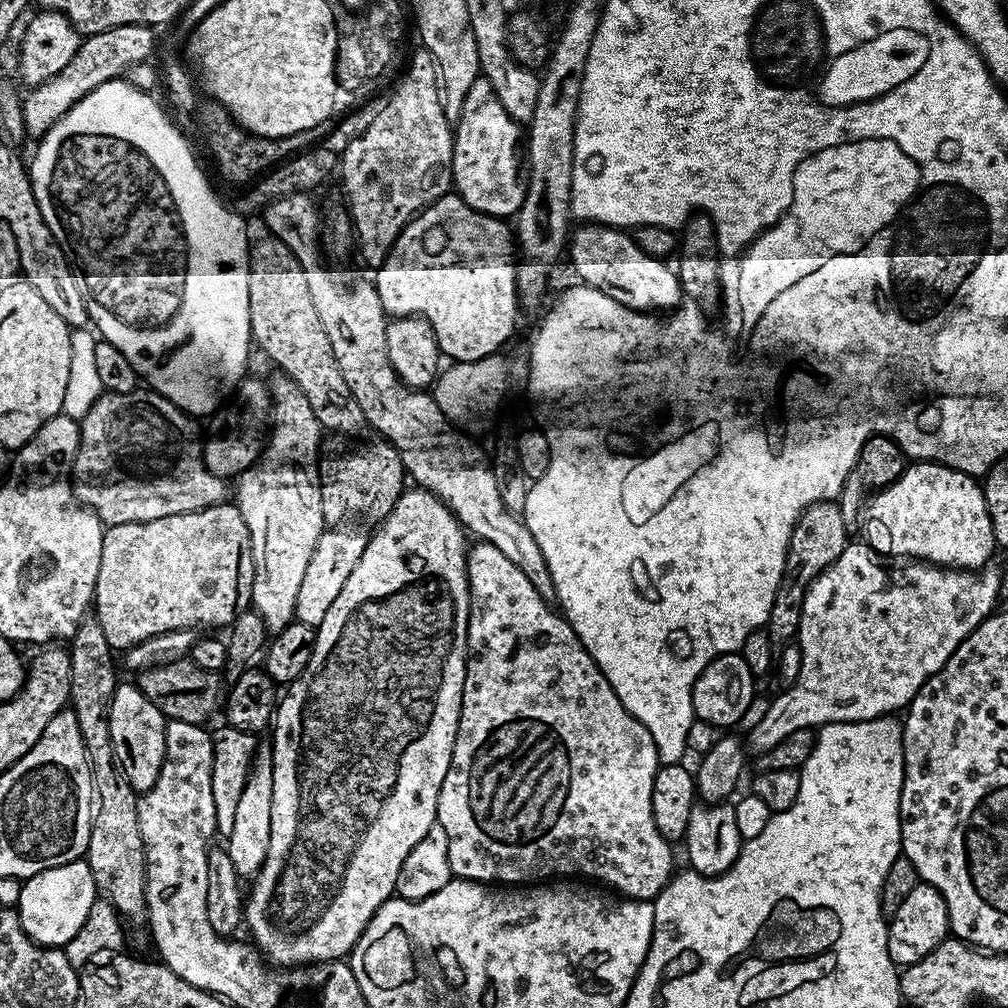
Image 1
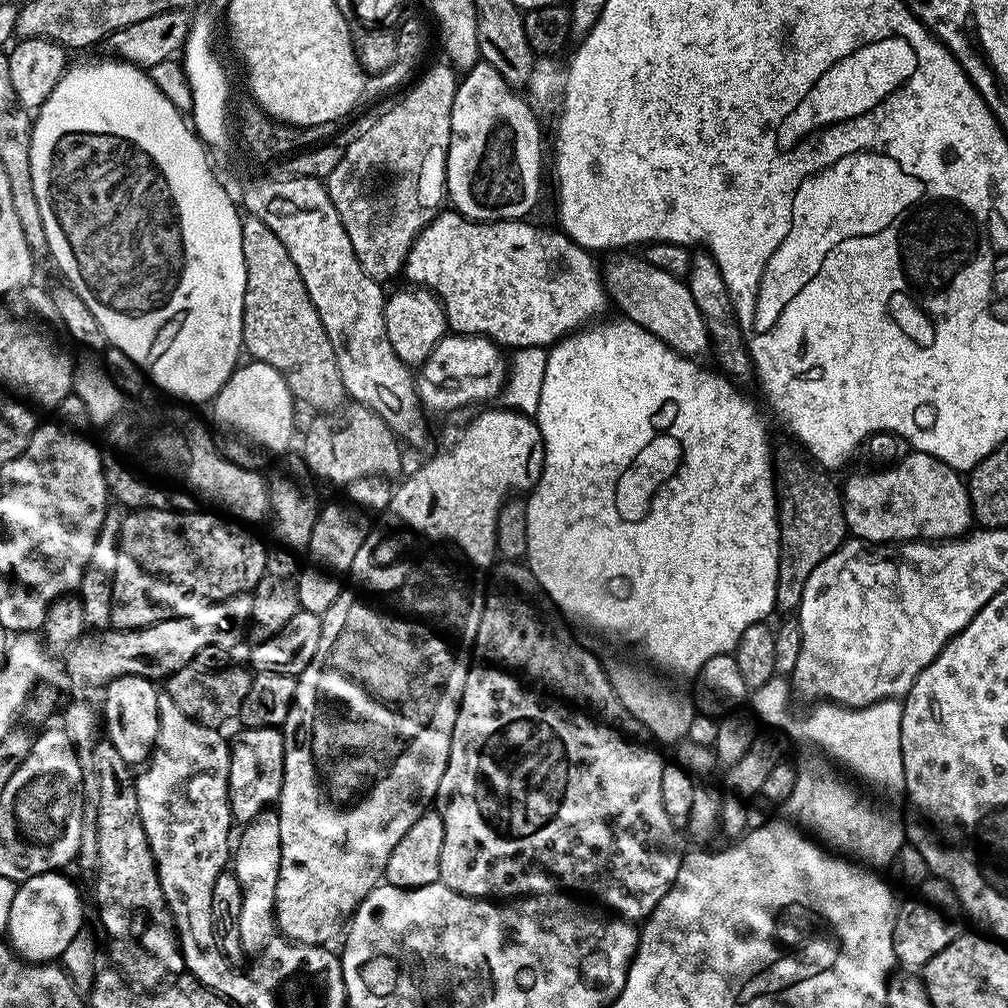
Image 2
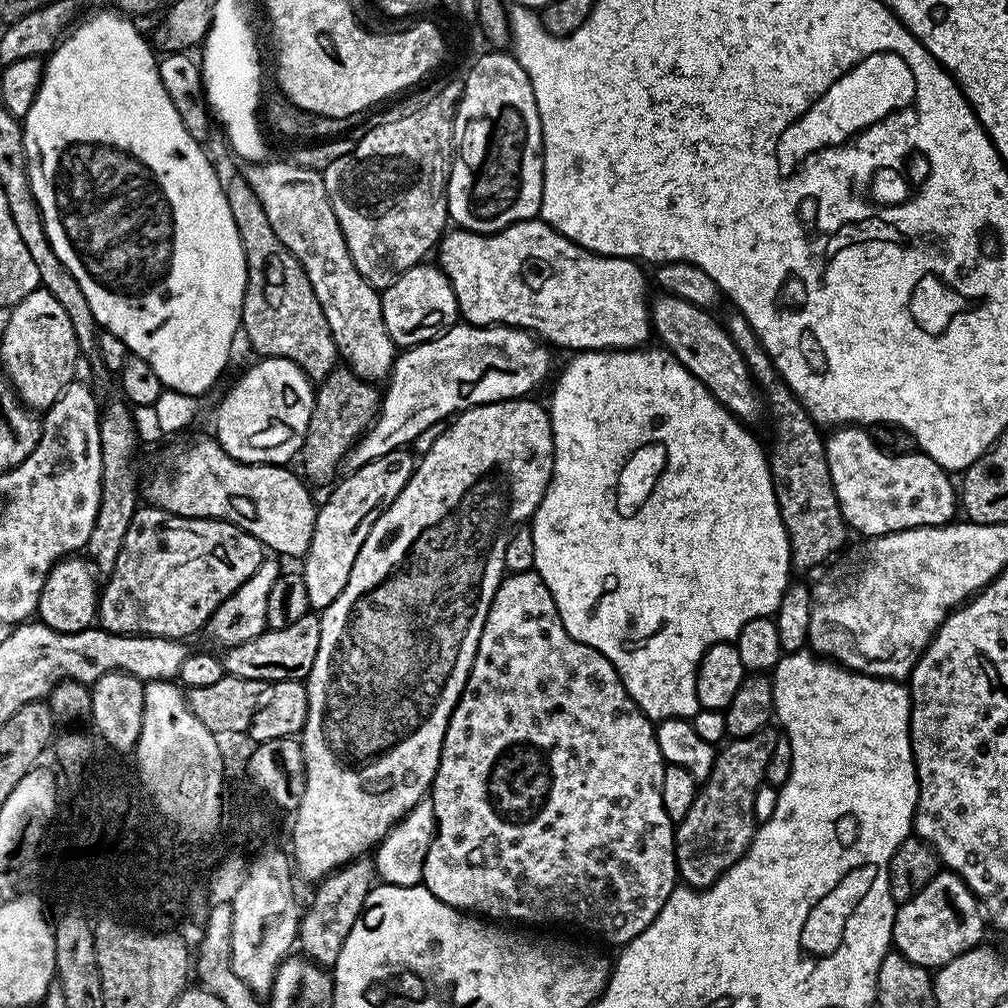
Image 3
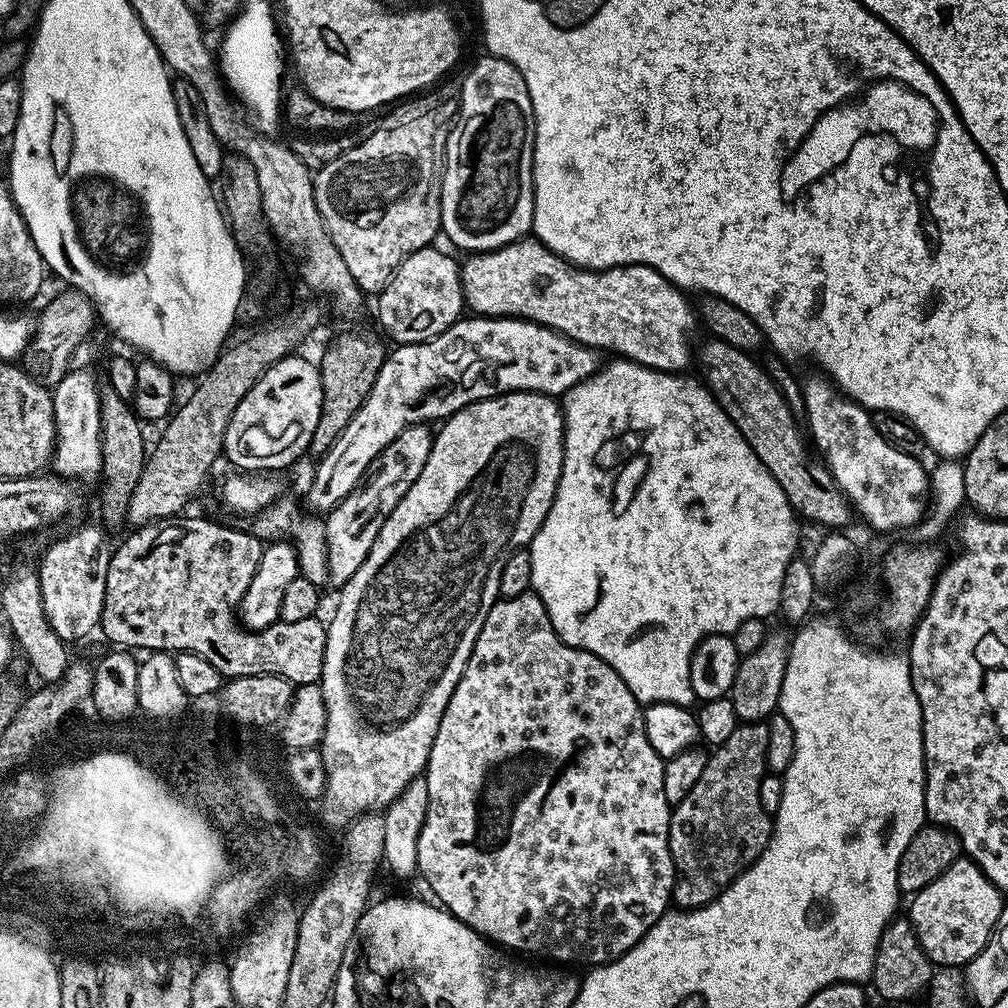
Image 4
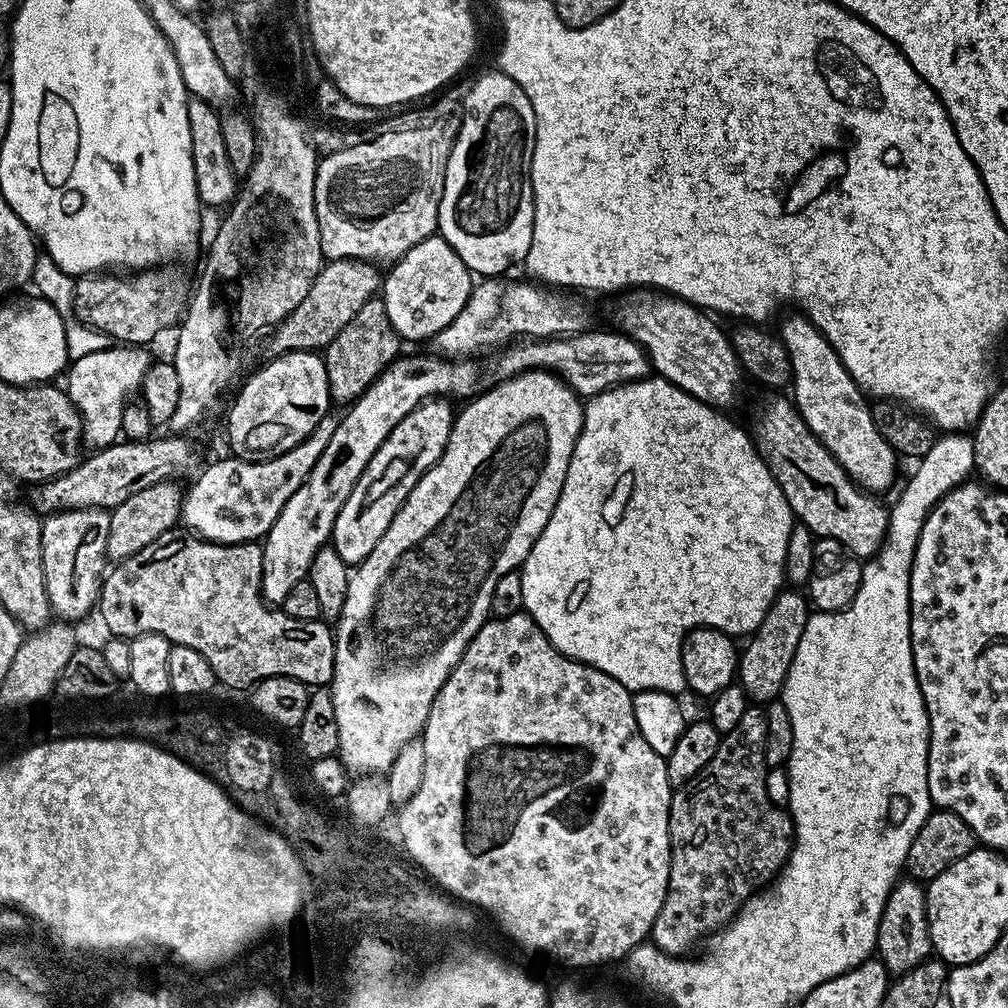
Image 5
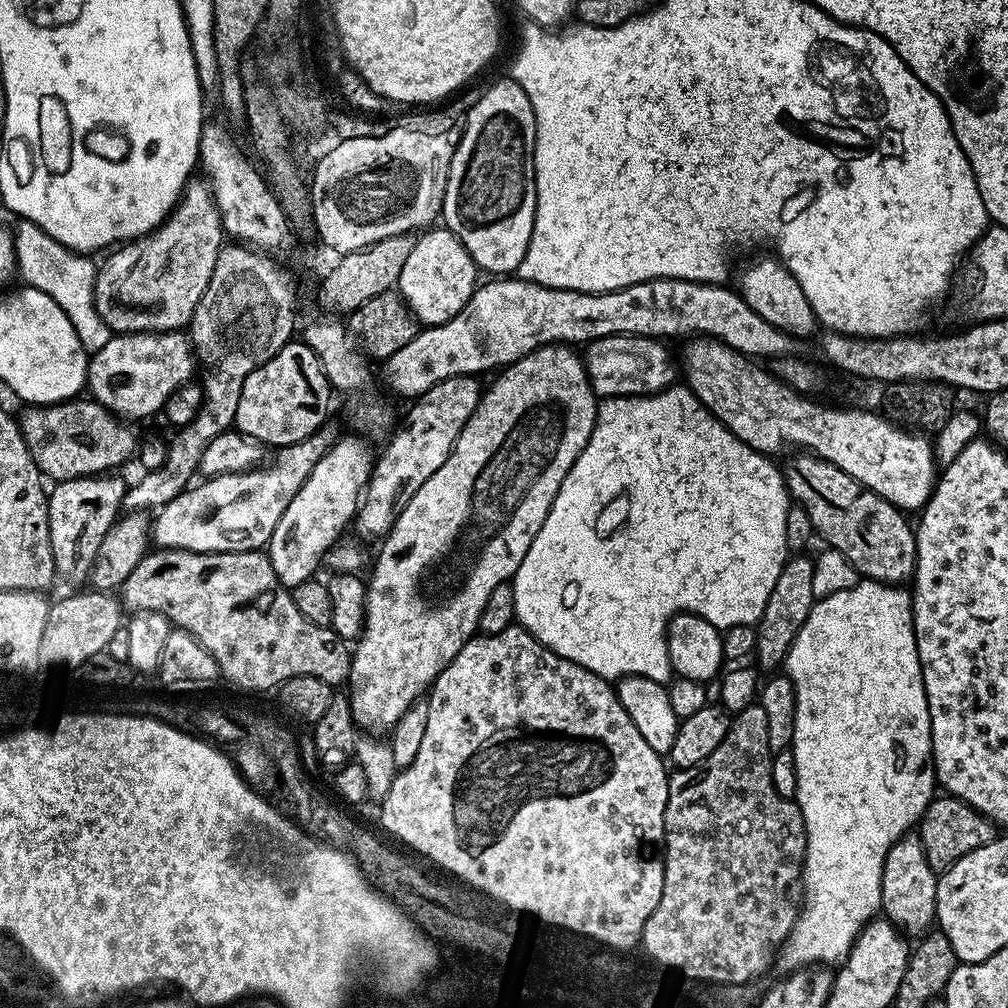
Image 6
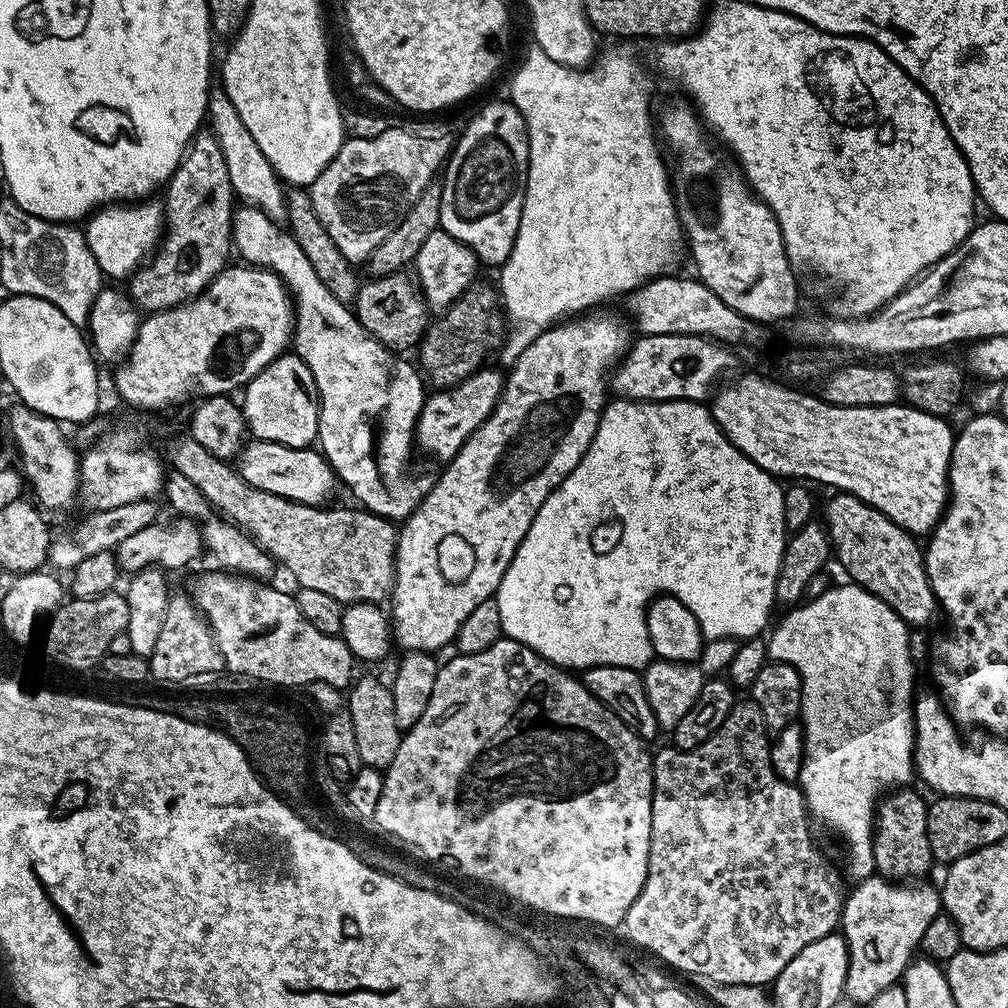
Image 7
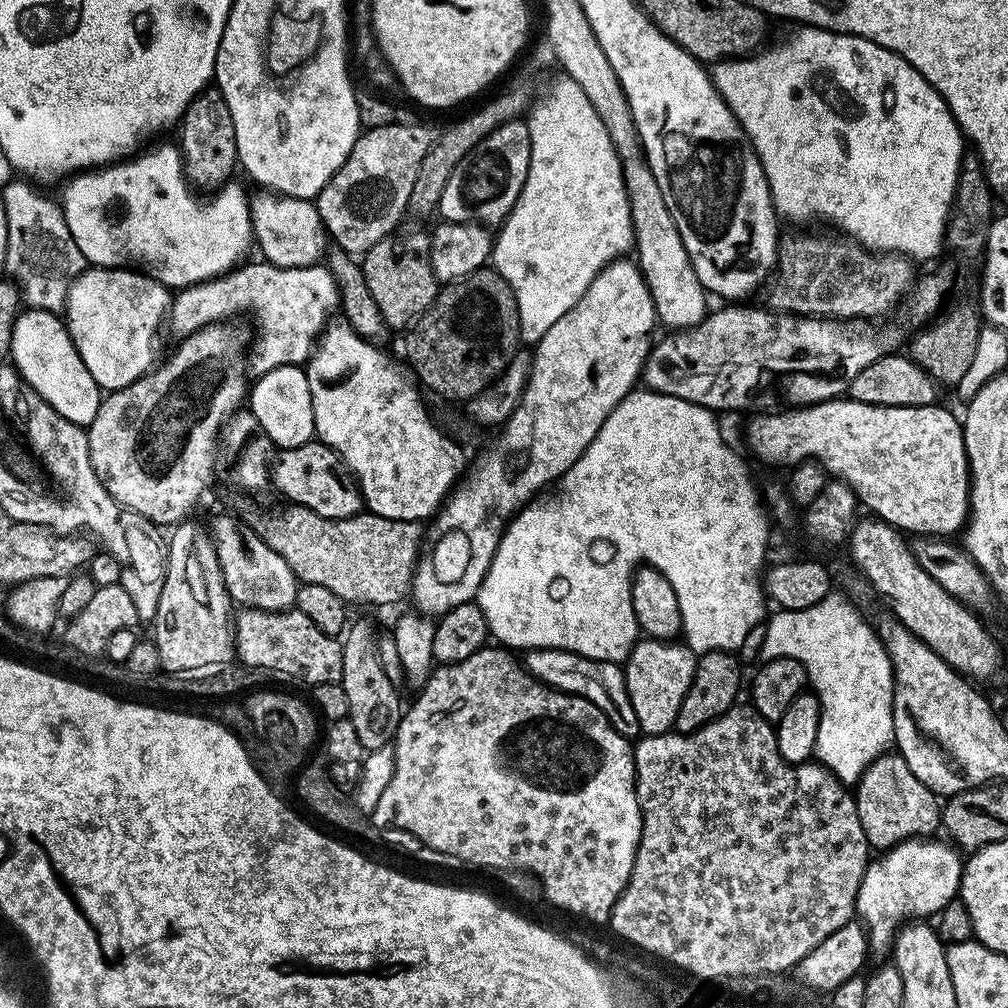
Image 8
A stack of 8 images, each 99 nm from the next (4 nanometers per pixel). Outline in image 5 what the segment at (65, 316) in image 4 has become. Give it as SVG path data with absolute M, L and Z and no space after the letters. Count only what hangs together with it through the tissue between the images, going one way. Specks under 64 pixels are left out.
M160 266L155 270L140 270L133 280L123 280L120 274L85 274L75 281L72 310L81 323L106 332L124 346L148 346L163 328L177 323L185 314L186 299L190 288L184 285L184 276L172 266Z

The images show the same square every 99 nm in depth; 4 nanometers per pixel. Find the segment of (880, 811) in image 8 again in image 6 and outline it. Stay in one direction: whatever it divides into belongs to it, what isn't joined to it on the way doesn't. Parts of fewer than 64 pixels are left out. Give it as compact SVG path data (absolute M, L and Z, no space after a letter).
M919 835L902 836L890 846L886 862L882 866L880 887L880 912L897 932L905 938L923 938L933 931L936 924L936 899L938 873L926 862L926 854L920 845Z

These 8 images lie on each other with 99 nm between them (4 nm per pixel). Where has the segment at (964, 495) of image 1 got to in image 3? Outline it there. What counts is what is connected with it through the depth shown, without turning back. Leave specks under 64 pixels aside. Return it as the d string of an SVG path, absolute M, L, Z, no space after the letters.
M840 426L835 429L836 432L830 435L824 441L824 449L826 450L826 458L830 466L830 478L832 485L836 491L836 497L840 503L840 509L844 515L844 521L847 522L849 529L853 533L861 532L861 537L871 538L874 536L885 536L891 532L901 532L902 530L910 530L911 528L929 528L930 526L938 526L939 524L953 523L955 512L958 512L958 488L954 483L953 477L945 472L942 466L938 466L938 462L934 462L931 458L921 454L919 451L907 454L893 454L884 451L882 448L876 447L876 441L872 439L871 431L865 430L860 426Z

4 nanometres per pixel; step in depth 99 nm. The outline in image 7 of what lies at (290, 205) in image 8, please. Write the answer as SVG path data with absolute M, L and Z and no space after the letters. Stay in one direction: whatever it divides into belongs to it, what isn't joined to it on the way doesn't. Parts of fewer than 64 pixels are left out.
M216 90L209 95L207 117L212 118L210 130L215 133L222 146L222 154L226 158L226 170L230 170L230 182L233 193L240 196L245 205L260 208L266 215L277 222L286 216L286 188L279 176L270 166L266 154L258 150L258 142L250 138L250 130L242 122L238 110L234 110L234 102L223 90Z

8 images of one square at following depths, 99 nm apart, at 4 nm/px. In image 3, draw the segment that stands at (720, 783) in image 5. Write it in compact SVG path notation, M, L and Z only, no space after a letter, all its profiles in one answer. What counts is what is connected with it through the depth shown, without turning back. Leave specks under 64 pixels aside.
M775 727L758 730L758 734L729 739L716 753L708 779L694 798L690 814L674 828L676 833L676 870L679 879L690 888L708 888L734 862L738 862L752 845L758 821L754 814L754 794L765 783L766 762L774 754L778 739Z

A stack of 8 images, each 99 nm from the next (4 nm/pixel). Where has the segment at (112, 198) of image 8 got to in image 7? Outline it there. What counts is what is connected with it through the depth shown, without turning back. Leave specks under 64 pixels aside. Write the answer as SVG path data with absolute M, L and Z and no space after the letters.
M132 202L127 206L104 206L87 217L82 228L84 238L105 277L113 276L116 280L122 279L123 276L124 279L131 277L132 273L153 255L154 249L161 243L162 233L166 228L166 212L161 205L159 208L156 204L148 203L152 202Z

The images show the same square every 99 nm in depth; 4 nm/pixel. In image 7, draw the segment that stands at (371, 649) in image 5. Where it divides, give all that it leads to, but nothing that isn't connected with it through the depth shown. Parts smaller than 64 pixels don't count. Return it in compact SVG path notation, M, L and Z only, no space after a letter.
M584 314L579 318L557 323L519 349L520 357L516 360L516 369L512 373L510 371L507 373L504 381L504 393L500 395L500 401L496 403L496 409L490 414L490 418L486 418L486 422L482 422L480 429L463 444L454 459L447 461L445 468L448 469L440 477L435 477L433 486L426 494L426 498L408 515L407 520L403 521L396 537L396 581L393 582L390 593L392 635L395 643L401 644L401 649L435 653L436 648L444 648L447 644L449 647L455 641L462 622L466 622L466 617L474 610L474 606L495 597L496 587L502 582L502 578L506 574L522 538L526 538L538 510L544 505L549 494L555 492L560 487L561 482L578 466L579 460L583 458L587 448L591 446L596 428L600 424L600 417L604 414L606 377L610 370L615 369L624 353L628 351L630 335L628 336L627 326L612 316L588 315L592 314Z

